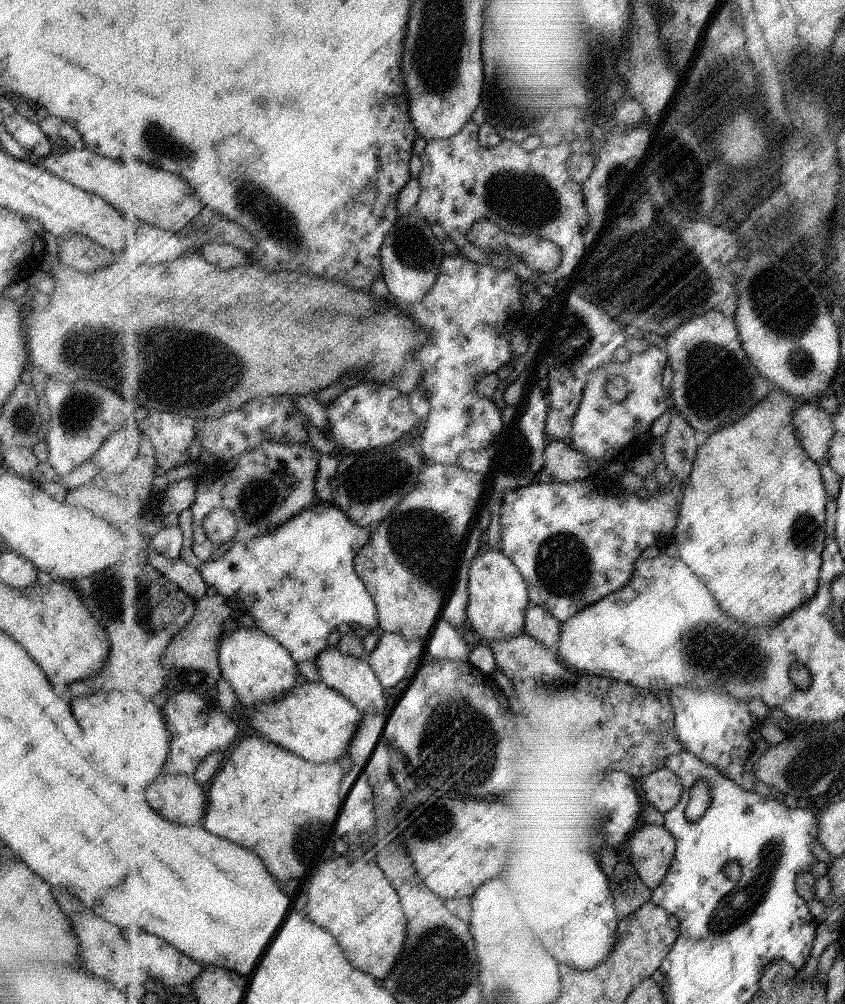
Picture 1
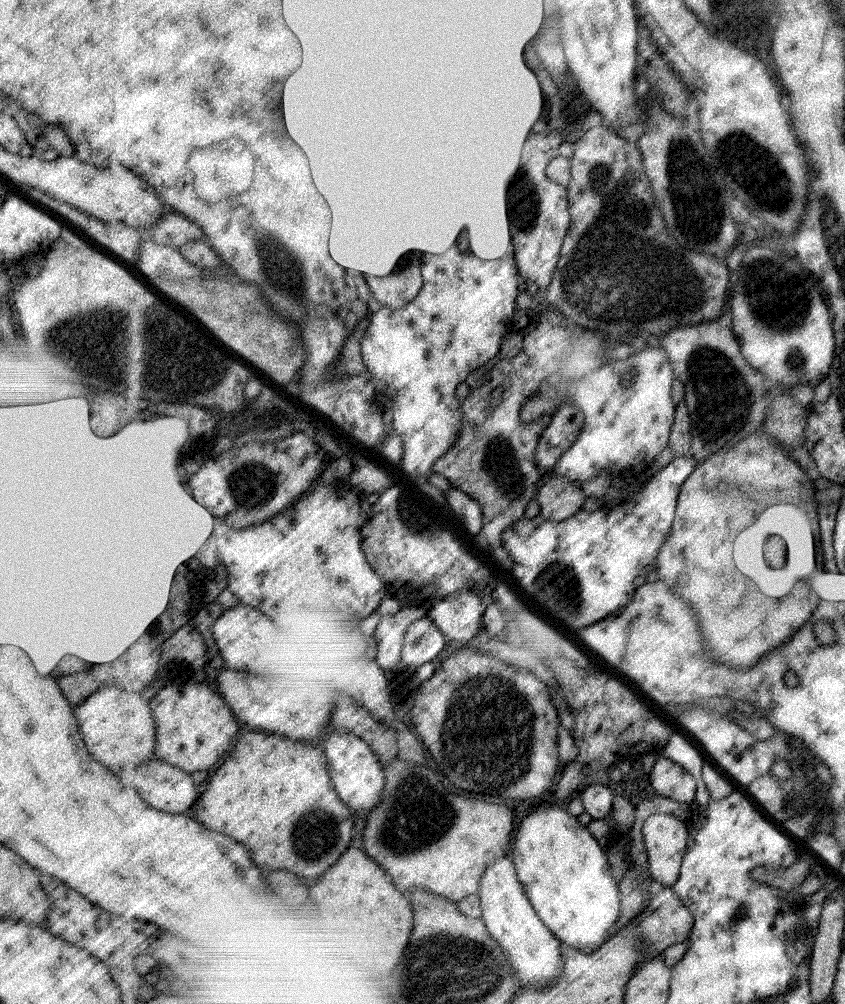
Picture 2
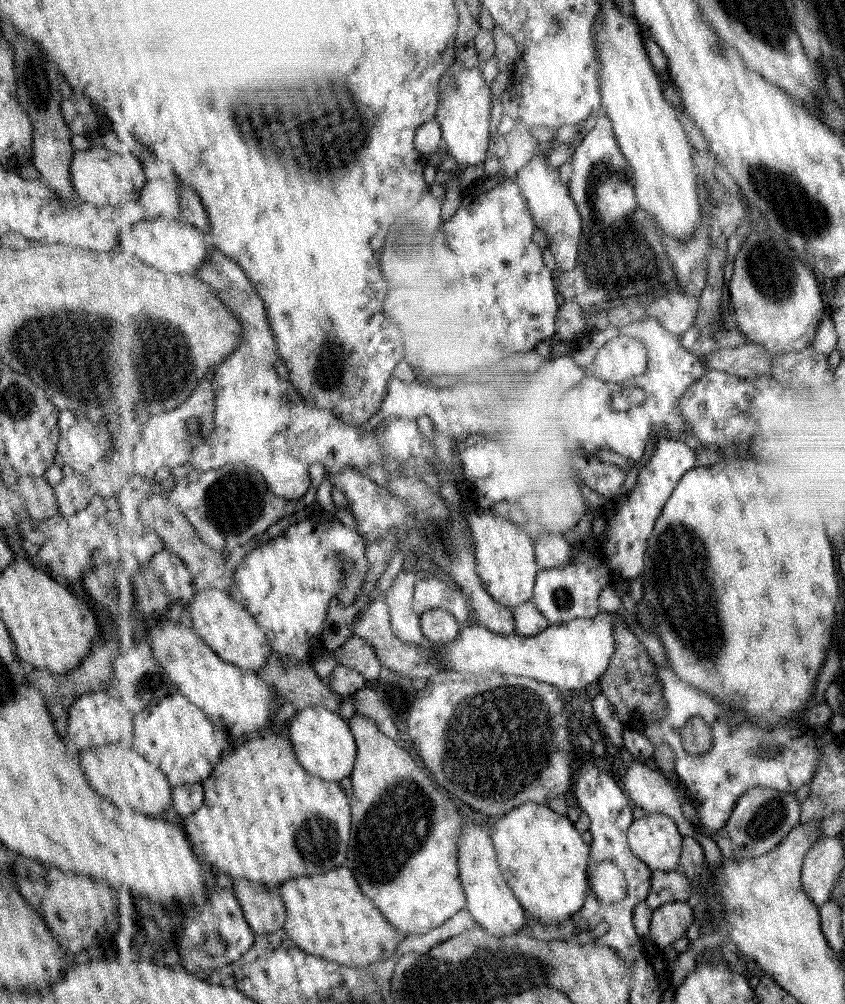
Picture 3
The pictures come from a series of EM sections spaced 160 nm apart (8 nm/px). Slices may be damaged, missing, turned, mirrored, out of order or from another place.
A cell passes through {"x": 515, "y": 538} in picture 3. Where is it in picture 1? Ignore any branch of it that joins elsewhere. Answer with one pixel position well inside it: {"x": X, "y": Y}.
{"x": 499, "y": 593}

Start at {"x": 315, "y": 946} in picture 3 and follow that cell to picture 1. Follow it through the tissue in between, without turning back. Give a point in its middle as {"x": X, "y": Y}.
{"x": 355, "y": 899}

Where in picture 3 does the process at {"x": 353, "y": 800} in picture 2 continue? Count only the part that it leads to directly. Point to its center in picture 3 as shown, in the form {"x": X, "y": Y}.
{"x": 326, "y": 745}

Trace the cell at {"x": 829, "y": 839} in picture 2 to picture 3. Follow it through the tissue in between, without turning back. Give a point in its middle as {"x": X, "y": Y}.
{"x": 825, "y": 864}

